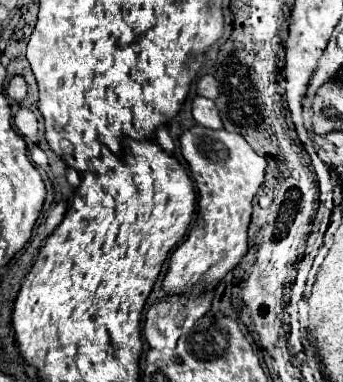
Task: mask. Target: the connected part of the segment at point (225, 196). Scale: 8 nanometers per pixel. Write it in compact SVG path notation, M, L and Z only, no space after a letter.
M195 126L195 128L189 128L187 132L183 132L181 154L187 160L191 176L199 190L199 204L197 204L199 210L197 210L197 220L195 220L189 236L171 254L169 270L163 280L163 290L169 296L187 294L187 292L191 292L191 288L197 282L207 282L207 284L211 284L211 288L215 288L227 276L227 272L231 272L241 262L241 258L247 254L247 228L249 228L251 210L253 210L251 200L253 200L255 192L259 190L259 186L263 184L263 176L265 176L265 168L267 168L267 160L263 156L259 156L241 134L233 134L227 130L209 130L203 126Z

